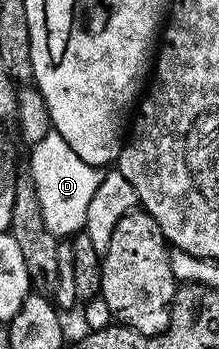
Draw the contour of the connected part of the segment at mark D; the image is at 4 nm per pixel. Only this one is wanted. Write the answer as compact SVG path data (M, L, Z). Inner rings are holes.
M48 130L40 140L34 141L32 148L35 149L31 152L29 179L35 188L45 226L49 226L56 238L70 238L76 232L84 231L87 226L89 202L103 180L103 172L89 162L81 162L81 158L77 158L77 154L69 150L69 142L65 142L65 138L61 138L61 134L54 130Z

